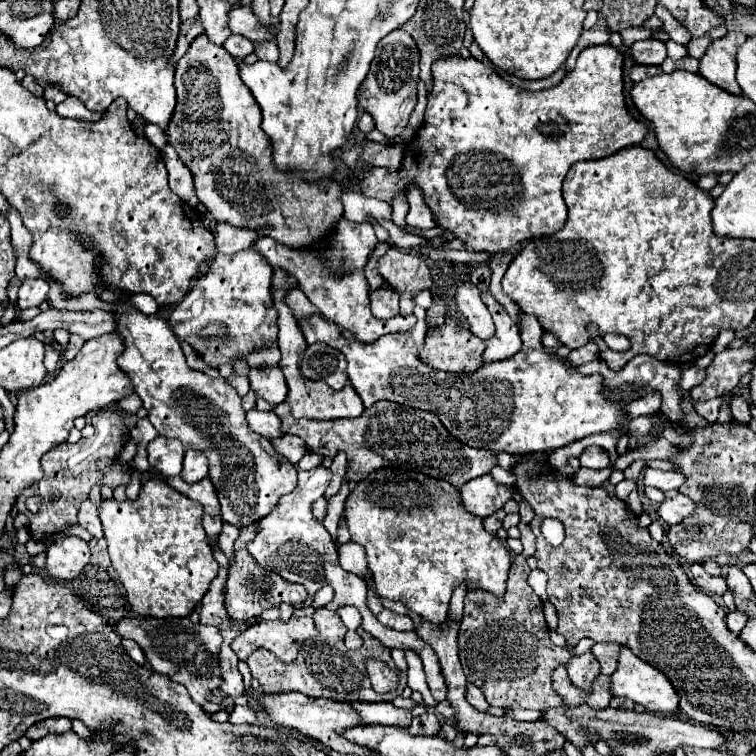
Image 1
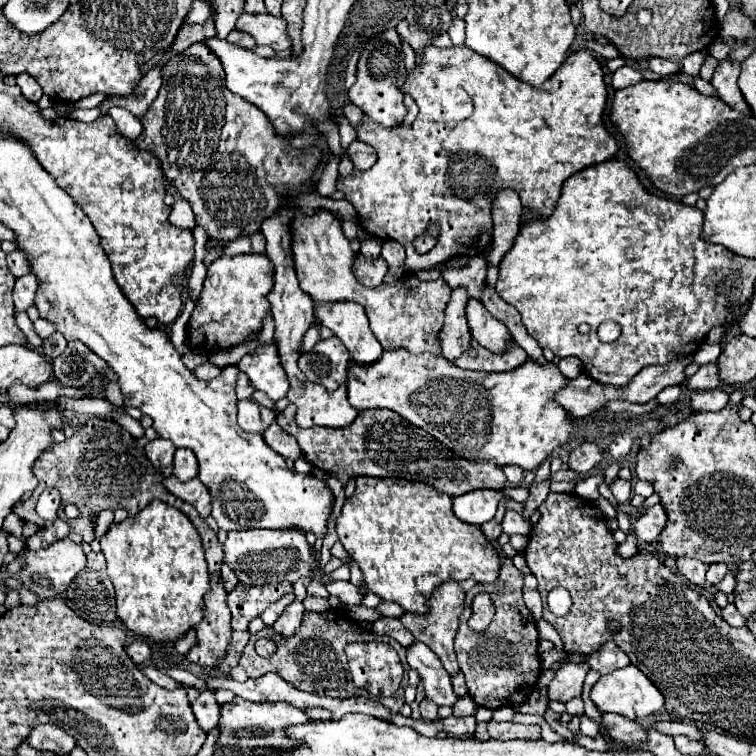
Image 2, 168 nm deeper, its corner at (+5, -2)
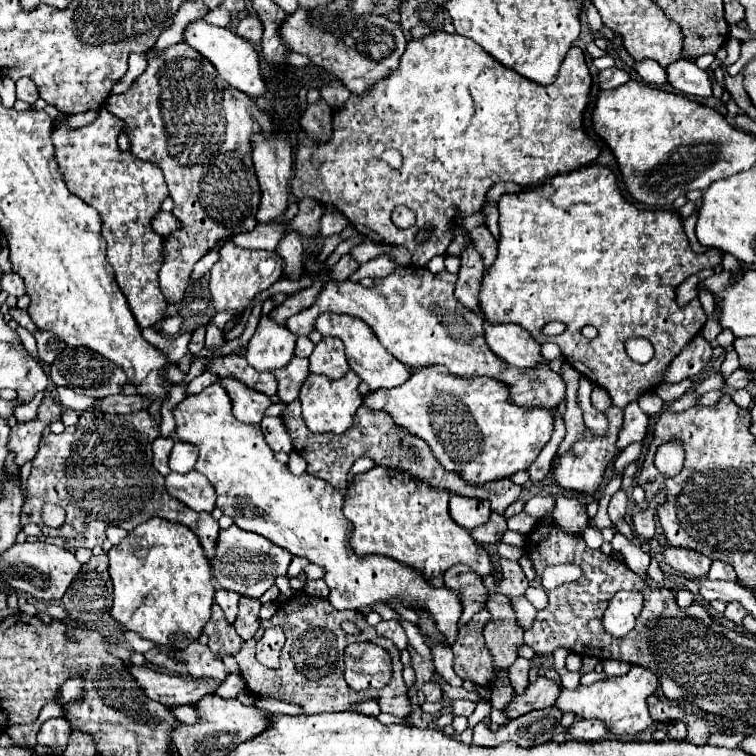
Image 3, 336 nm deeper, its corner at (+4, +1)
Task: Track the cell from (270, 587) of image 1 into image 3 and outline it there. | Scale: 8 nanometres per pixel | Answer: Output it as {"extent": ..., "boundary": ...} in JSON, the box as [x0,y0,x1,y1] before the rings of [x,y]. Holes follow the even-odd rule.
{"extent":[234,597,260,641],"boundary":[[[240,597],[240,611],[238,611],[234,629],[242,637],[242,641],[248,641],[256,635],[256,631],[258,631],[258,611],[260,611],[260,603],[256,599]]]}

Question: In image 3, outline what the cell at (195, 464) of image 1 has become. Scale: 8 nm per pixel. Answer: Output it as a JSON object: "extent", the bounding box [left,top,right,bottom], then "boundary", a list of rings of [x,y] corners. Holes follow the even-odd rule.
{"extent":[170,441,198,473],"boundary":[[[176,441],[172,453],[170,453],[170,469],[176,473],[188,473],[194,469],[194,463],[198,459],[198,449],[190,443]]]}

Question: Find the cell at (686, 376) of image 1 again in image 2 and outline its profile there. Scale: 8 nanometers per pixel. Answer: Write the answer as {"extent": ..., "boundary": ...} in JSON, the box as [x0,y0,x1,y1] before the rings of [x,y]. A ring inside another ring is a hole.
{"extent":[685,364,719,392],"boundary":[[[707,364],[701,366],[693,376],[687,378],[685,386],[693,392],[699,390],[715,390],[719,386],[719,378],[717,378],[717,366],[715,364]]]}

